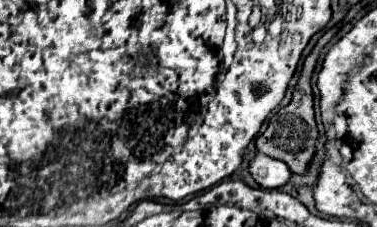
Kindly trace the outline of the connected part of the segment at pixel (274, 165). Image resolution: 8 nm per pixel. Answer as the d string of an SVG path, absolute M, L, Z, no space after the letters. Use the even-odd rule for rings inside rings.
M259 153L251 165L249 165L249 171L253 175L253 179L263 187L263 189L279 189L283 187L289 179L291 179L291 169L279 161L279 159L273 159L273 157L267 157L263 153Z

